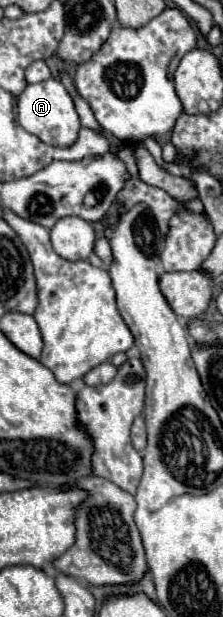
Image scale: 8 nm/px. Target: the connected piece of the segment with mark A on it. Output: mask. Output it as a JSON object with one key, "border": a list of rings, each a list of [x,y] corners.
{"border":[[[54,78],[26,86],[26,90],[18,98],[18,122],[26,132],[34,134],[44,144],[60,146],[60,148],[72,146],[82,128],[72,96],[68,94],[66,86]]]}

